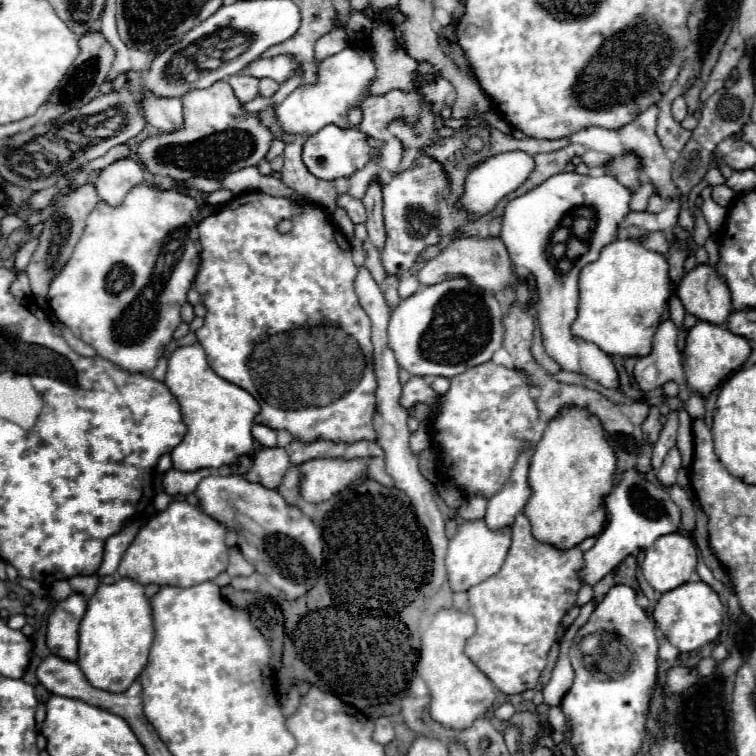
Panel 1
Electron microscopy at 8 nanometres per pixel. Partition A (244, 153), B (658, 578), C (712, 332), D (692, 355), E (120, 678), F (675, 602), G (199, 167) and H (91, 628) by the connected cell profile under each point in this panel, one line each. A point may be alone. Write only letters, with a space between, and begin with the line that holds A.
A G
B
C D
E H
F

